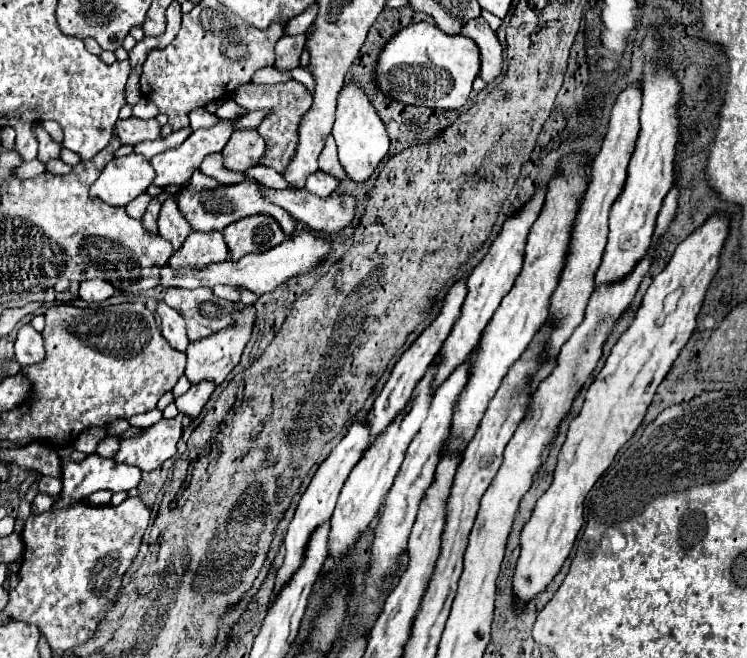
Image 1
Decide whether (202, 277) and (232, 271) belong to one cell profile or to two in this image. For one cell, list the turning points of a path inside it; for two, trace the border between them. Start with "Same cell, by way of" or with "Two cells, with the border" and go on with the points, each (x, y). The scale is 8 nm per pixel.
Same cell, by way of (217, 274)

